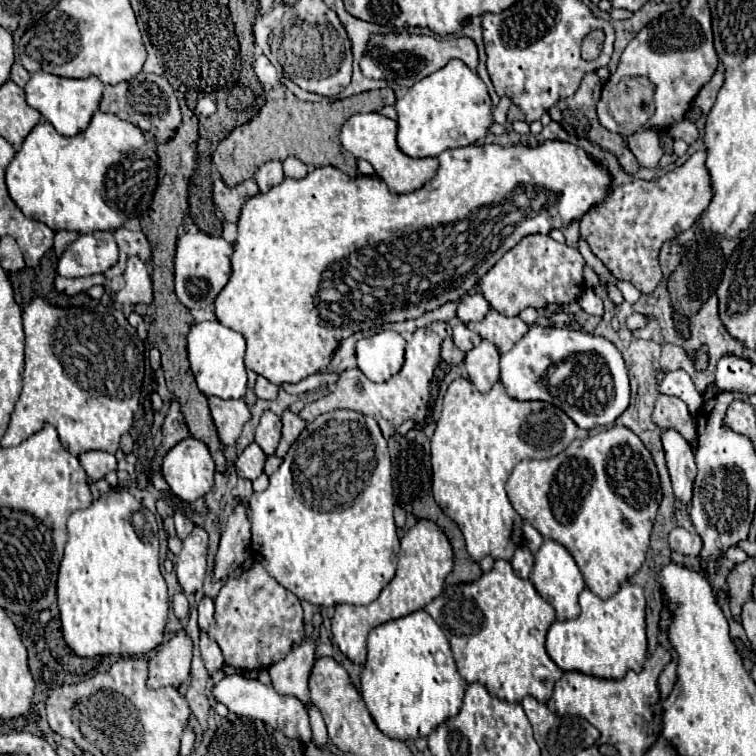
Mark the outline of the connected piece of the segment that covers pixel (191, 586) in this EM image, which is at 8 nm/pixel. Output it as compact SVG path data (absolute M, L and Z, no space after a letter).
M195 526L183 540L183 548L177 556L175 574L185 594L195 594L203 588L207 572L207 532Z

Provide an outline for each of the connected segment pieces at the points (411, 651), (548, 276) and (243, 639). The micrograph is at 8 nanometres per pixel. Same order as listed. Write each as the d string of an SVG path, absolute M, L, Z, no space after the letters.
M417 610L413 614L377 626L369 634L367 650L369 650L367 662L361 672L361 696L375 724L389 738L397 740L427 738L439 724L443 724L449 716L455 716L461 710L465 680L457 674L455 660L445 634L425 610Z
M525 236L511 248L479 282L479 288L491 308L505 316L517 316L525 308L545 308L549 304L571 304L583 294L583 266L585 260L577 248L555 242L551 236Z
M255 564L235 580L225 582L215 598L215 616L209 626L209 638L219 644L227 666L243 672L269 668L285 658L295 644L301 644L303 636L303 606L299 598L279 586L261 564Z

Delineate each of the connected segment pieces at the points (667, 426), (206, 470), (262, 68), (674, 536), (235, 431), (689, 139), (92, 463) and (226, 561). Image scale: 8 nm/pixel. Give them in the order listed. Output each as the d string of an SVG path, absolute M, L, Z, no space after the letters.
M659 394L653 408L653 422L661 430L677 430L689 444L695 442L695 421L689 414L687 404L677 396Z
M185 438L175 448L171 448L163 458L163 476L185 502L195 502L203 498L215 476L215 464L209 454L209 448L197 438Z
M259 56L259 58L255 60L253 68L255 68L255 74L257 74L257 78L261 80L261 84L263 84L265 88L271 88L271 86L279 84L277 70L275 70L275 66L269 62L267 56Z
M673 528L669 532L669 546L673 552L685 556L697 556L701 552L701 538L697 534L687 532L685 528Z
M211 396L208 398L208 404L223 446L235 444L243 426L251 418L245 400L221 400L221 398Z
M679 120L679 122L673 122L667 132L673 136L673 138L683 138L687 144L693 144L697 140L697 128L693 122L689 120Z
M85 452L79 456L79 462L81 462L81 466L87 472L91 482L105 478L107 472L117 468L117 460L109 452Z
M239 504L233 514L227 518L227 526L221 534L219 550L215 556L215 578L223 580L227 574L233 574L235 568L243 564L249 556L247 544L251 542L251 522L247 506Z

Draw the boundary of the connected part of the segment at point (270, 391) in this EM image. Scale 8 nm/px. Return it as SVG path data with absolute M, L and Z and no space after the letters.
M257 376L257 384L255 384L255 394L257 398L263 398L263 400L275 400L277 398L277 392L279 392L279 386L269 382L267 378L263 376Z

